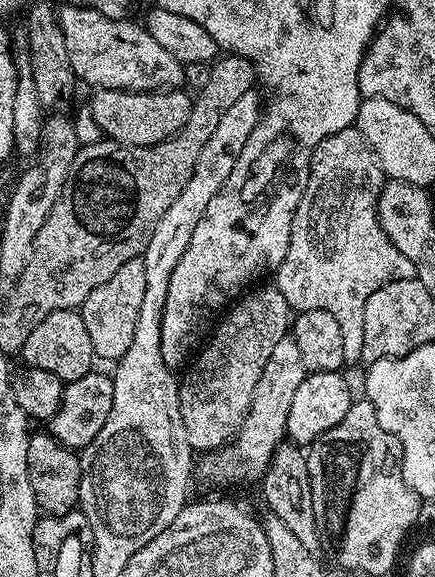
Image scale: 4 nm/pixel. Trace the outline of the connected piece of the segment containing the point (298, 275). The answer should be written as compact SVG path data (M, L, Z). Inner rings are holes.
M356 128L343 129L326 139L322 139L322 143L318 143L318 147L310 159L308 182L304 188L302 199L294 211L294 219L290 227L290 247L286 247L286 259L282 259L282 263L274 271L275 287L278 291L282 291L282 299L286 299L289 310L301 313L314 311L315 309L318 311L330 311L330 315L334 315L334 319L338 319L338 327L342 327L343 355L345 362L348 363L352 363L352 361L354 363L359 362L362 355L362 343L364 342L362 339L362 323L366 315L366 299L370 299L370 295L374 295L374 291L378 291L378 287L386 287L386 283L391 281L411 281L416 275L414 263L410 263L410 259L406 259L406 255L402 255L402 251L398 251L398 247L394 247L394 243L390 243L386 231L382 231L382 223L376 214L376 200L380 198L380 189L384 186L385 180L386 174L380 168L376 153L368 146L368 140Z

